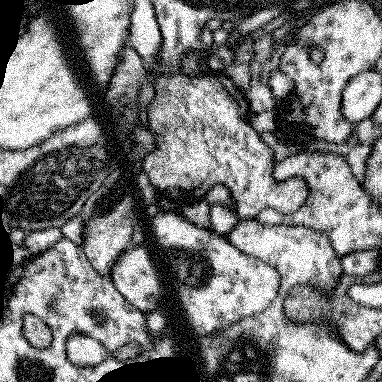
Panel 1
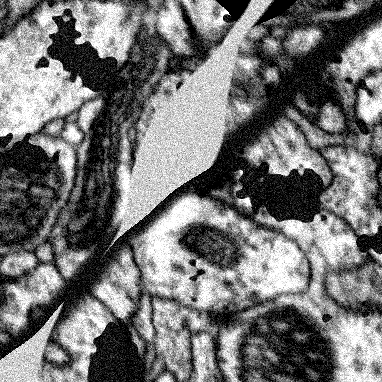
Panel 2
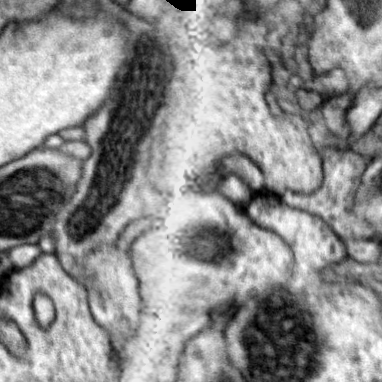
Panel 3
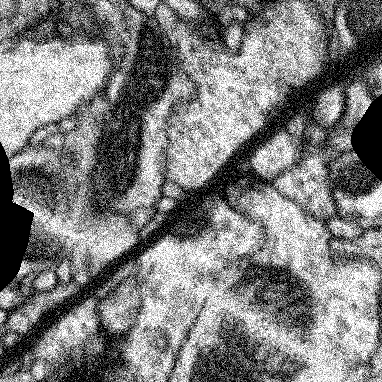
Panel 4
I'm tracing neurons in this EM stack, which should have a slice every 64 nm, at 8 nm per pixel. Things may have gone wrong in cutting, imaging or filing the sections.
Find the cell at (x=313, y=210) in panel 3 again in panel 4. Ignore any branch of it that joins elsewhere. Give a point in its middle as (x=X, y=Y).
(x=308, y=187)

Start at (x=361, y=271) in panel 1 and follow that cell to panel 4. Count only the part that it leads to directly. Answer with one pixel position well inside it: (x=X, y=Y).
(x=338, y=228)

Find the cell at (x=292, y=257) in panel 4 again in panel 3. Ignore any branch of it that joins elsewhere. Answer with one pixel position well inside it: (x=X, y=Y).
(x=319, y=349)

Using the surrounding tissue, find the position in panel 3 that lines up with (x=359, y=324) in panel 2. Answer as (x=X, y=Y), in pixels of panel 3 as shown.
(x=332, y=310)

